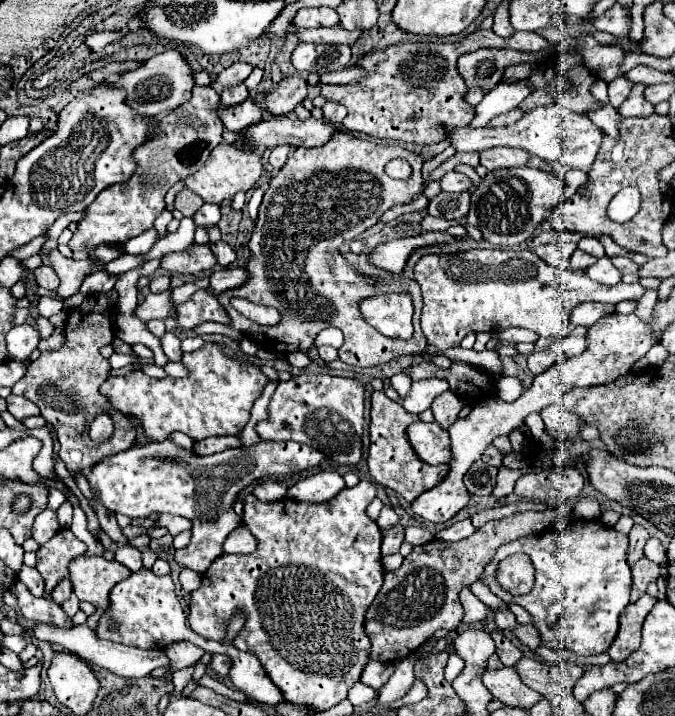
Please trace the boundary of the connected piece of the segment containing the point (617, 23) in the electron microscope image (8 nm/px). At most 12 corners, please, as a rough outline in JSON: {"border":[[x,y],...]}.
{"border":[[615,3],[593,19],[597,31],[629,37],[631,9]]}

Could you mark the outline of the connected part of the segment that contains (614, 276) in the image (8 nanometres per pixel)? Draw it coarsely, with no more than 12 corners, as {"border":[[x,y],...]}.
{"border":[[599,259],[587,275],[605,285],[621,281],[609,259]]}

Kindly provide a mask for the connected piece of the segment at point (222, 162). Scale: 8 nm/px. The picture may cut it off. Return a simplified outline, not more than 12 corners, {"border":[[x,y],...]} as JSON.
{"border":[[217,145],[185,187],[221,205],[249,191],[259,155]]}

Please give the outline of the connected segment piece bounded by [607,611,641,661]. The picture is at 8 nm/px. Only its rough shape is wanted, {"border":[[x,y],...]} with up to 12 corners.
{"border":[[619,617],[621,625],[607,651],[611,661],[623,661],[641,645],[639,621]]}

